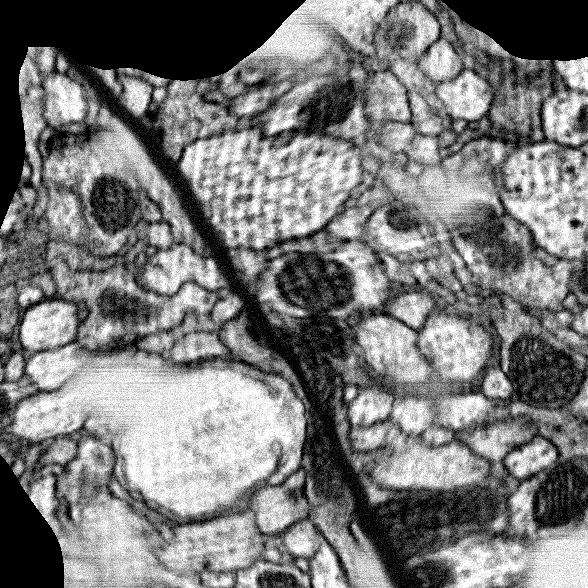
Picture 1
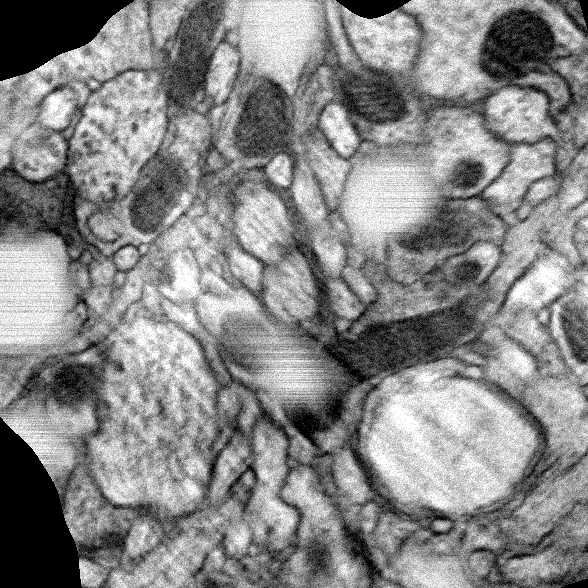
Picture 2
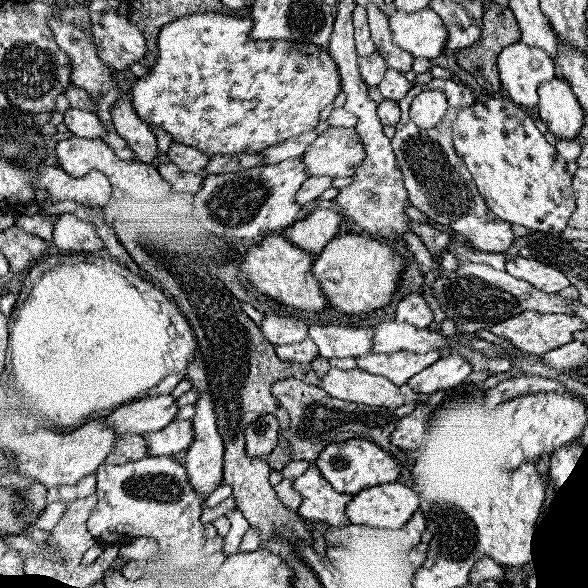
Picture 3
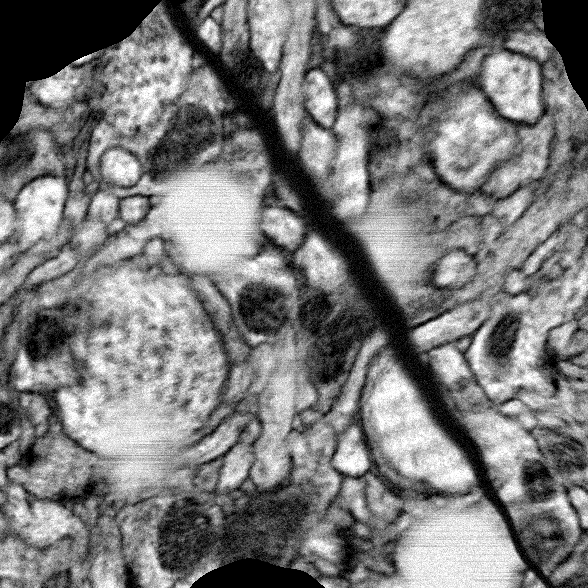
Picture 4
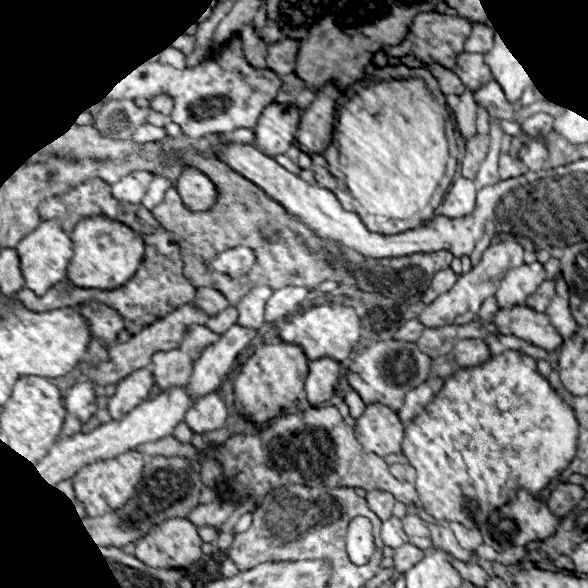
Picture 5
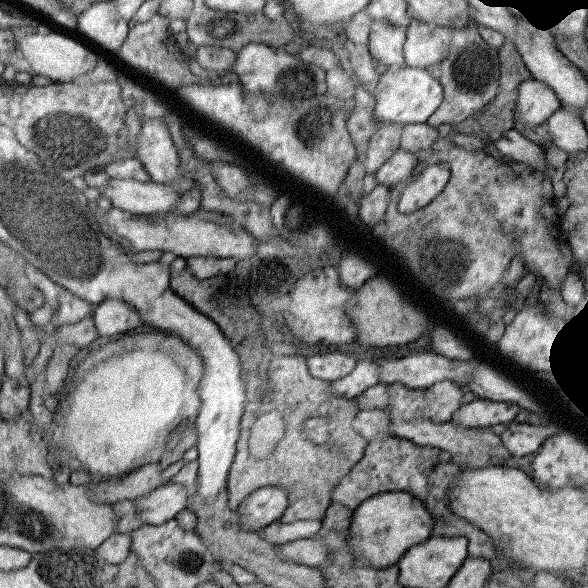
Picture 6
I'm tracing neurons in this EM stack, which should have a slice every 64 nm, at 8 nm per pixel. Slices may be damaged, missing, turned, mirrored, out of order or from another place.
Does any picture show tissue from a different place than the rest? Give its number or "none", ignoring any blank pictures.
none

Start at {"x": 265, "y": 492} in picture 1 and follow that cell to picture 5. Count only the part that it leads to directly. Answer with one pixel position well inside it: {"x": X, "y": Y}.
{"x": 315, "y": 130}

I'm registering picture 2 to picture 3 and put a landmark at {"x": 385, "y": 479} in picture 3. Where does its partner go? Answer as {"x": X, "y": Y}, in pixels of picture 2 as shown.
{"x": 484, "y": 124}

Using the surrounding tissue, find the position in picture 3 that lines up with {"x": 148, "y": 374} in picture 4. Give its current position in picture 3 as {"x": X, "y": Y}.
{"x": 237, "y": 90}

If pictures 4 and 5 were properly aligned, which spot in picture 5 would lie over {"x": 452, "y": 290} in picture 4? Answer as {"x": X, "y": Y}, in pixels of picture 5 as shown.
{"x": 209, "y": 181}

